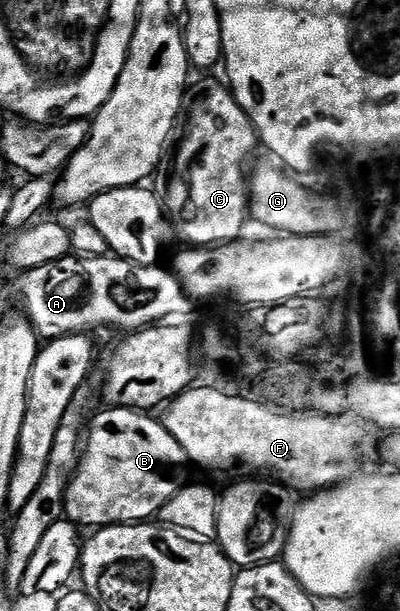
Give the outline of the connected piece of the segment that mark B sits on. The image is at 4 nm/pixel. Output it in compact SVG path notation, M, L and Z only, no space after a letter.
M109 407L104 410L101 412L98 410L89 420L87 434L83 440L81 462L77 464L77 471L74 473L72 481L69 482L69 488L65 494L64 518L71 523L76 523L78 528L81 529L86 529L85 527L89 527L88 529L114 527L117 523L144 523L160 516L163 505L167 505L167 501L171 501L171 497L175 497L175 493L181 490L186 482L185 467L188 468L190 466L190 461L183 449L183 445L179 445L179 441L175 441L175 437L171 437L171 433L167 433L165 424L160 418L152 419L154 417L152 414L134 411L132 407Z

